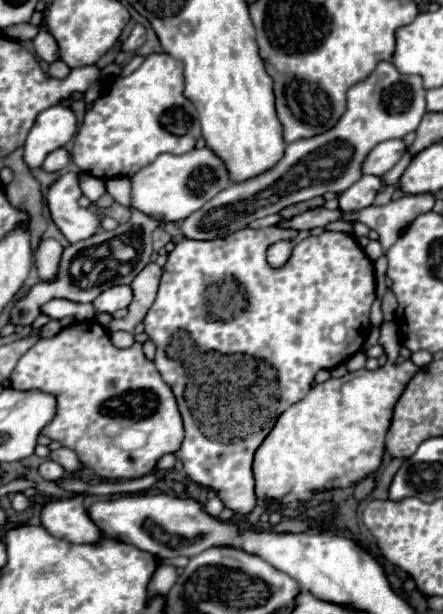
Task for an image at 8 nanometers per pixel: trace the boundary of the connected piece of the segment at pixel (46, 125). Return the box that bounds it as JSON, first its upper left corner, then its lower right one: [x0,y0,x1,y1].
[23,106,77,170]

